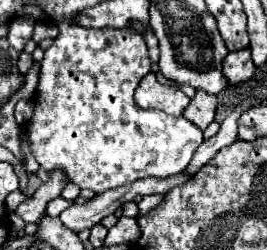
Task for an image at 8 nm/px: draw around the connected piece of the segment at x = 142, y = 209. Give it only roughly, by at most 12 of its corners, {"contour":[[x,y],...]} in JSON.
{"contour":[[145,195],[139,203],[139,215],[157,207],[165,195]]}

